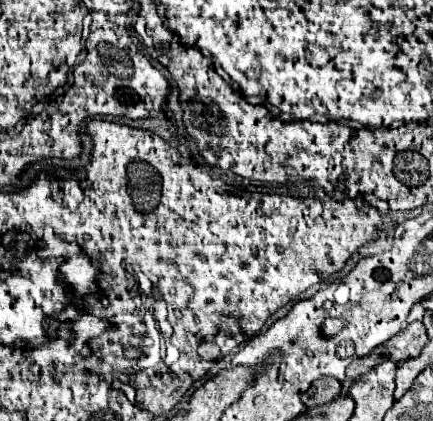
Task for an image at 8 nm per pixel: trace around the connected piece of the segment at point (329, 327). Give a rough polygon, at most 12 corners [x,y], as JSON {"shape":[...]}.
{"shape":[[330,318],[320,324],[326,338],[334,338],[348,322]]}

